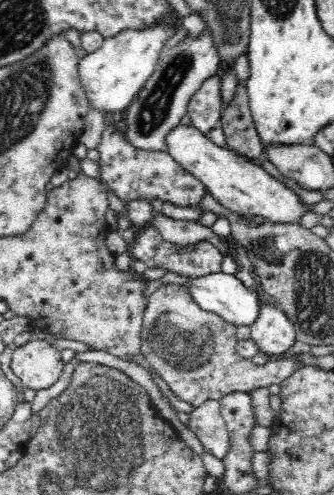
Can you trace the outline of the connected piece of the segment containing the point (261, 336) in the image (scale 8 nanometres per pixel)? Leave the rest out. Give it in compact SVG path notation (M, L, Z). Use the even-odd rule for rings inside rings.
M269 297L260 298L260 316L251 327L250 338L260 353L270 359L286 357L286 352L297 341L296 332L285 312Z

